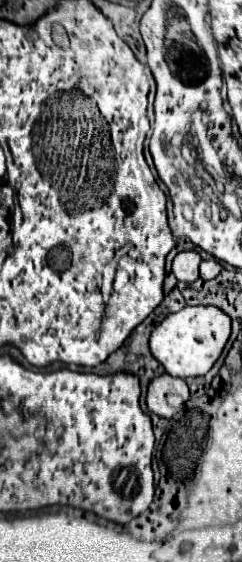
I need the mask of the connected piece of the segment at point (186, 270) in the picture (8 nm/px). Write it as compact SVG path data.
M186 250L186 252L178 252L174 262L172 262L172 272L180 282L194 282L200 278L198 266L200 266L202 258L196 250Z

